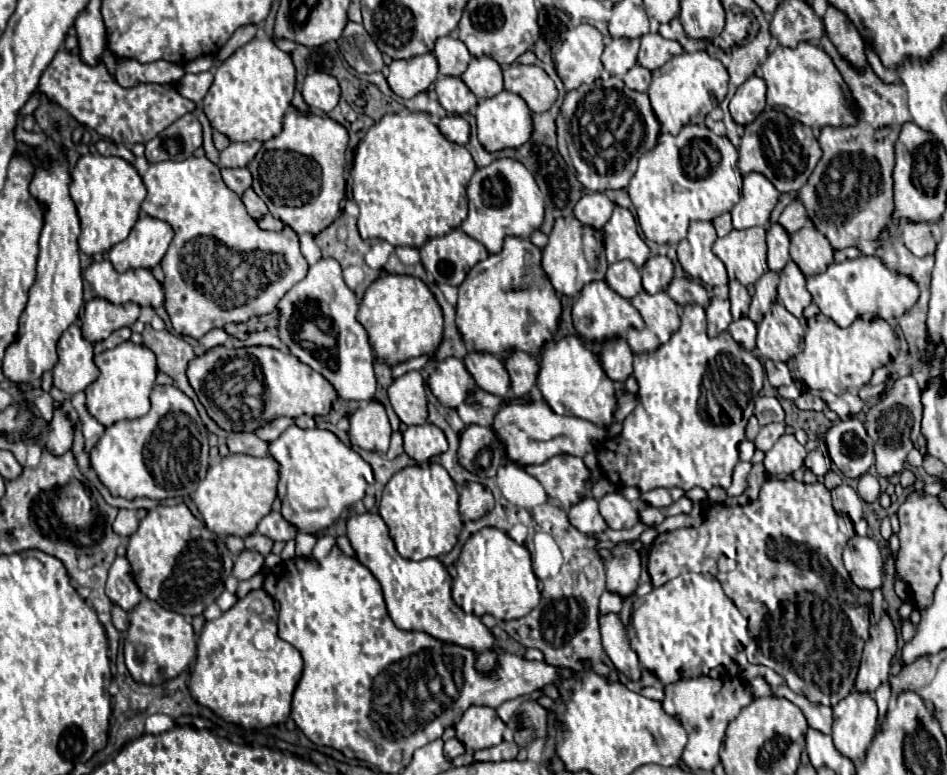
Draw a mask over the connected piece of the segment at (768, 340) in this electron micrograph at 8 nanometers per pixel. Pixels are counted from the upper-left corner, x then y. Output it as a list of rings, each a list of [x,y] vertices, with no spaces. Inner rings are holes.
[[[783,306],[765,314],[763,322],[757,324],[757,350],[763,358],[775,362],[787,362],[789,358],[801,352],[803,344],[803,326],[793,314],[781,316],[787,312]],[[789,316],[789,318],[787,318]]]

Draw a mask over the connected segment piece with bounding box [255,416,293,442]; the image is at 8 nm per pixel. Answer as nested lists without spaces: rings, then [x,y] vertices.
[[[281,416],[281,418],[277,418],[277,420],[265,424],[263,428],[255,430],[255,434],[257,434],[261,440],[265,440],[265,442],[273,442],[273,440],[277,440],[277,438],[281,436],[281,432],[283,432],[289,424],[293,424],[293,420]]]

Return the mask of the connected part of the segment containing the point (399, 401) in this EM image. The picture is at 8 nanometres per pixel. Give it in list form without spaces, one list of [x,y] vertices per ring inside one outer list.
[[[407,372],[405,376],[393,380],[389,386],[389,400],[395,414],[403,424],[425,424],[427,422],[427,394],[425,380],[419,372]]]

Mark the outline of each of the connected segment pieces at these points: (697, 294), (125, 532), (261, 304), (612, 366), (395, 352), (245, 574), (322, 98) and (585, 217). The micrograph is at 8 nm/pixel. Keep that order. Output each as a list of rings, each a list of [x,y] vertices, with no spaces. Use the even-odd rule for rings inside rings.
[[[675,278],[669,288],[667,288],[667,294],[671,296],[671,300],[675,300],[679,306],[689,306],[689,304],[699,304],[703,308],[707,308],[709,304],[709,296],[707,296],[707,290],[689,280],[689,278]]]
[[[119,510],[115,522],[113,522],[113,532],[119,536],[131,536],[147,510]]]
[[[205,156],[151,164],[143,176],[143,184],[147,198],[141,210],[157,220],[165,220],[175,232],[161,268],[165,272],[165,310],[171,314],[177,334],[201,338],[209,330],[223,328],[229,322],[245,324],[251,316],[271,314],[285,292],[305,278],[307,260],[299,250],[297,234],[291,228],[281,232],[261,230],[247,214],[241,198],[229,192],[221,180],[219,166]],[[203,236],[223,240],[227,256],[213,258],[209,250],[203,250],[203,244],[193,244],[193,238]],[[227,244],[243,246],[237,248],[243,252],[235,252]]]
[[[615,338],[603,344],[601,366],[613,382],[625,382],[633,372],[633,352],[623,338]]]
[[[399,274],[379,276],[367,288],[359,304],[357,320],[367,330],[375,356],[387,362],[389,366],[407,362],[423,354],[433,354],[441,342],[439,330],[443,328],[441,308],[435,296],[429,292],[429,288],[415,276],[399,276]]]
[[[245,550],[237,560],[235,560],[235,566],[233,566],[233,576],[237,576],[239,580],[247,580],[251,576],[255,576],[257,572],[261,572],[265,564],[265,558],[257,552],[249,552]]]
[[[315,72],[307,76],[301,92],[303,92],[305,102],[311,108],[319,108],[323,112],[331,112],[337,106],[339,96],[341,96],[339,82],[325,72]]]
[[[601,192],[585,194],[575,206],[575,218],[595,230],[601,230],[605,222],[611,218],[615,204]]]

